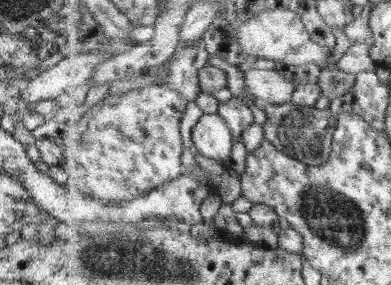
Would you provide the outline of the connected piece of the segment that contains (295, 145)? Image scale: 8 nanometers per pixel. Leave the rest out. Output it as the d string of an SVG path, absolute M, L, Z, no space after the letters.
M283 102L277 106L265 103L263 112L264 136L280 151L311 167L324 165L330 159L338 117L329 108L319 110L314 107L299 107L292 102Z

